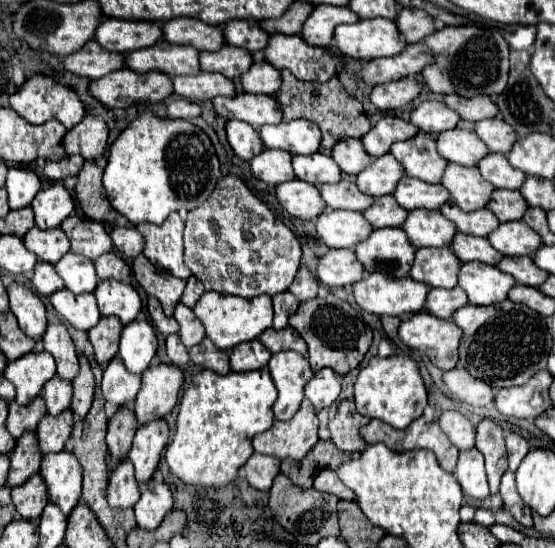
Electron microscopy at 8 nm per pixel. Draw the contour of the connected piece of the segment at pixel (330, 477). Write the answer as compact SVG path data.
M321 470L315 476L313 486L321 492L329 492L329 494L337 494L341 500L355 500L355 492L349 490L347 486L343 486L343 482L339 482L337 472L333 470Z

